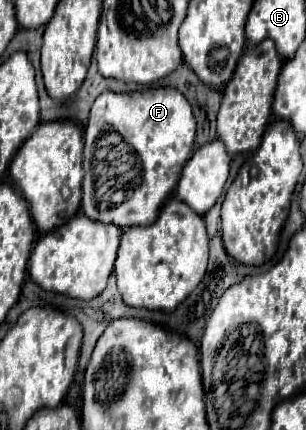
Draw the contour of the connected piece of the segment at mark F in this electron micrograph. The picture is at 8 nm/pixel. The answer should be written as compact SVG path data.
M162 86L162 88L154 88L154 90L146 90L146 92L128 92L128 94L102 92L96 98L96 102L92 104L88 126L84 130L84 182L82 182L82 210L84 210L84 214L90 220L98 220L104 224L116 224L120 228L130 228L136 224L152 224L152 220L156 220L162 204L166 202L166 198L172 194L186 160L192 156L194 134L196 134L196 120L194 120L192 108L190 108L188 100L184 98L184 94L180 90L176 90L174 86Z

